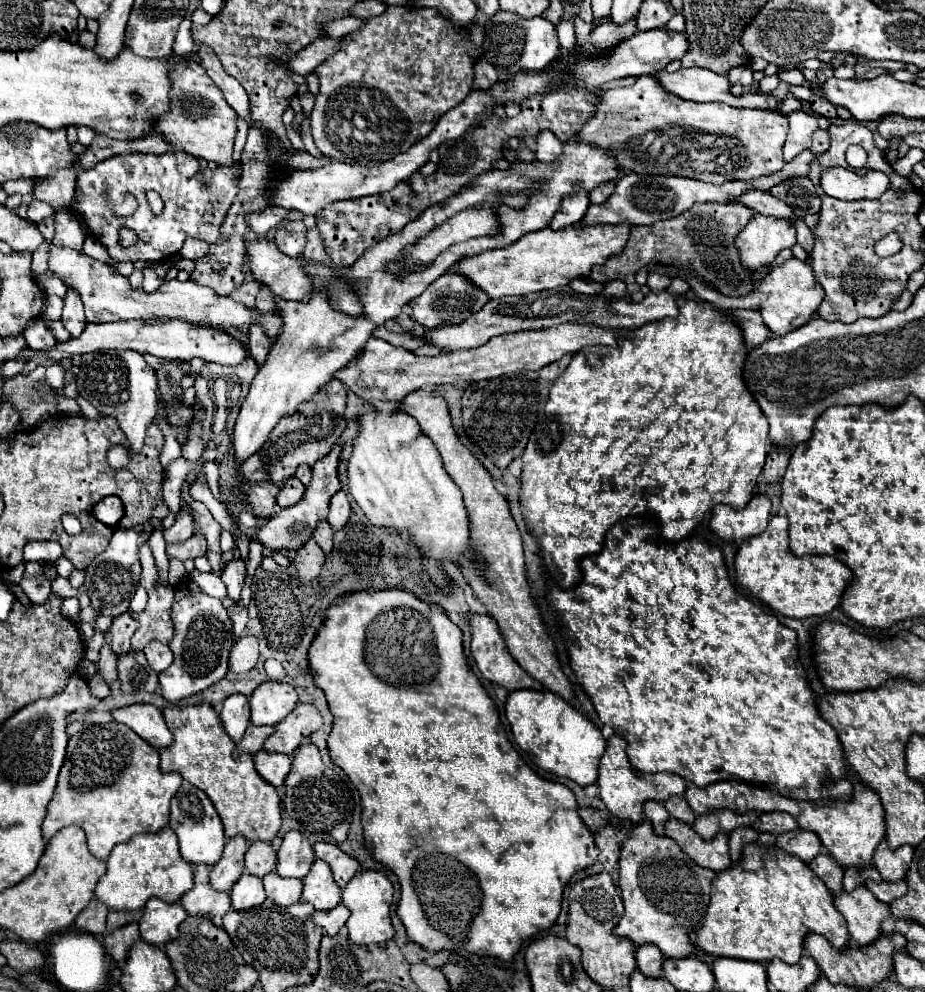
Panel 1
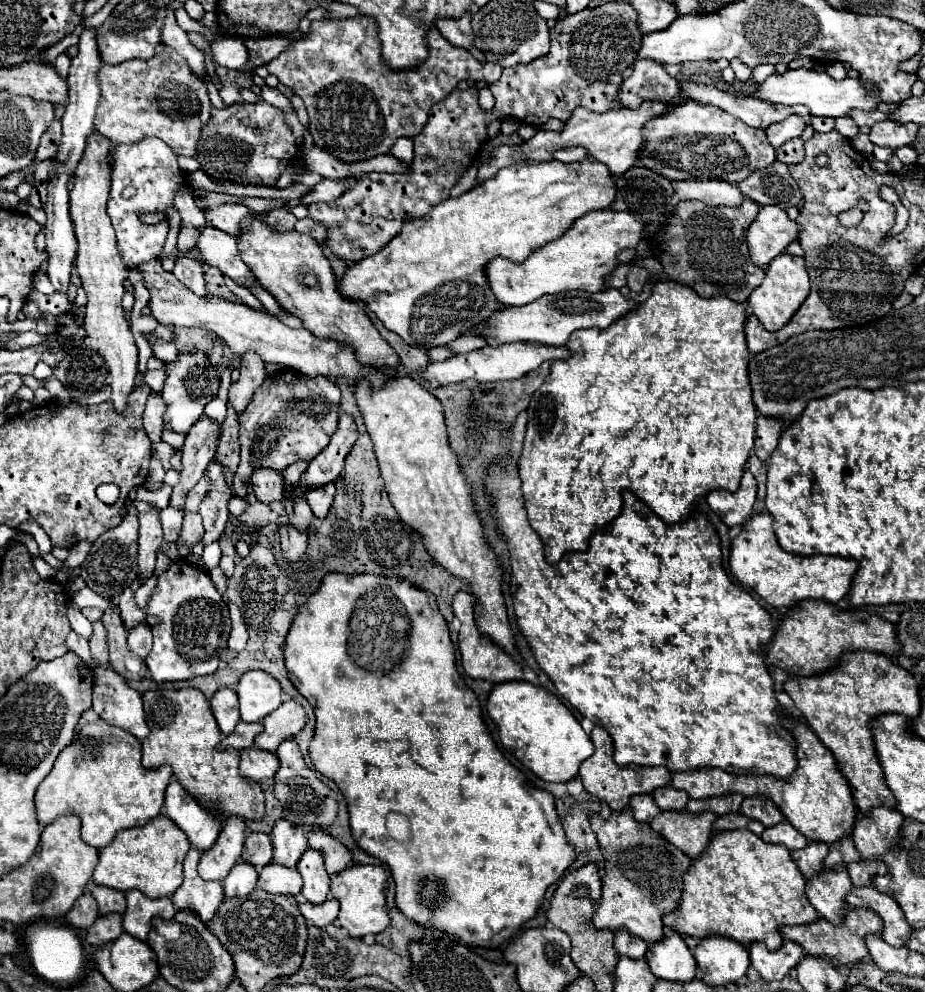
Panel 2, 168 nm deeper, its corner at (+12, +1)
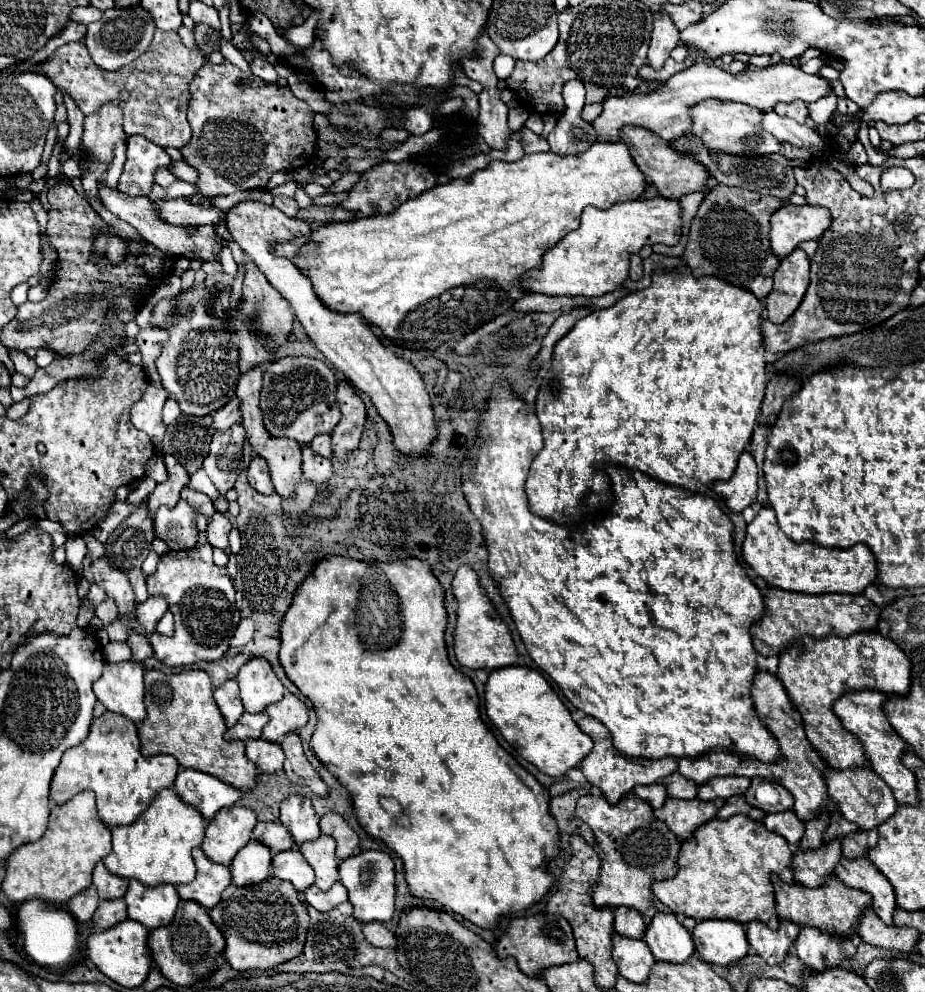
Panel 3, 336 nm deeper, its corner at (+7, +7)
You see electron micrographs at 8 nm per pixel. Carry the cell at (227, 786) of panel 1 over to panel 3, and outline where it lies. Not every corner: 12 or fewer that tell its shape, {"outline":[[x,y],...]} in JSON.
{"outline":[[201,669],[145,673],[145,757],[173,755],[241,791],[243,741]]}

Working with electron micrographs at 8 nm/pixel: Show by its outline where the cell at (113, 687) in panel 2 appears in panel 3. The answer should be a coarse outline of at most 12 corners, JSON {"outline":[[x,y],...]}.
{"outline":[[105,663],[93,691],[107,711],[141,723],[143,667]]}

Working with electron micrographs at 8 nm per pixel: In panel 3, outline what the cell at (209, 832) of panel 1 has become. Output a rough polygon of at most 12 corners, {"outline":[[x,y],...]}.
{"outline":[[181,769],[173,791],[211,821],[241,797],[233,785]]}

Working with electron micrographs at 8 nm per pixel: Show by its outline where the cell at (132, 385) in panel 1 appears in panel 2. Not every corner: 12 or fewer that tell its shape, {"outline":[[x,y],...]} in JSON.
{"outline":[[94,131],[70,219],[88,295],[86,341],[54,377],[118,411],[138,379],[124,265],[106,213],[112,143]]}

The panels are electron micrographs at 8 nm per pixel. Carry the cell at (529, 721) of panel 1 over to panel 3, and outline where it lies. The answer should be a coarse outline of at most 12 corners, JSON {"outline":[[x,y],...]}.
{"outline":[[535,669],[489,673],[489,719],[549,777],[593,739]]}

